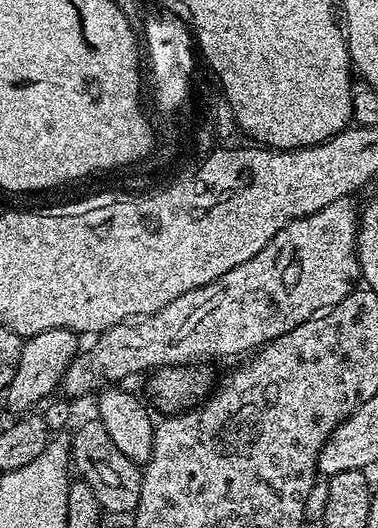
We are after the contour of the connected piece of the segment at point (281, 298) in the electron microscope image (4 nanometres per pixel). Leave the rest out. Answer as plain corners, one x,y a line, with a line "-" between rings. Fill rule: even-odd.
349,199
336,201
310,217
287,223
255,259
247,259
227,275
179,295
158,313
96,334
97,342
86,353
78,352
67,367
60,392
69,399
85,397
106,383
124,382
121,380
132,373
148,374
167,365
209,359
205,357
240,358
347,299
362,280
357,258
359,213
353,210
353,203

